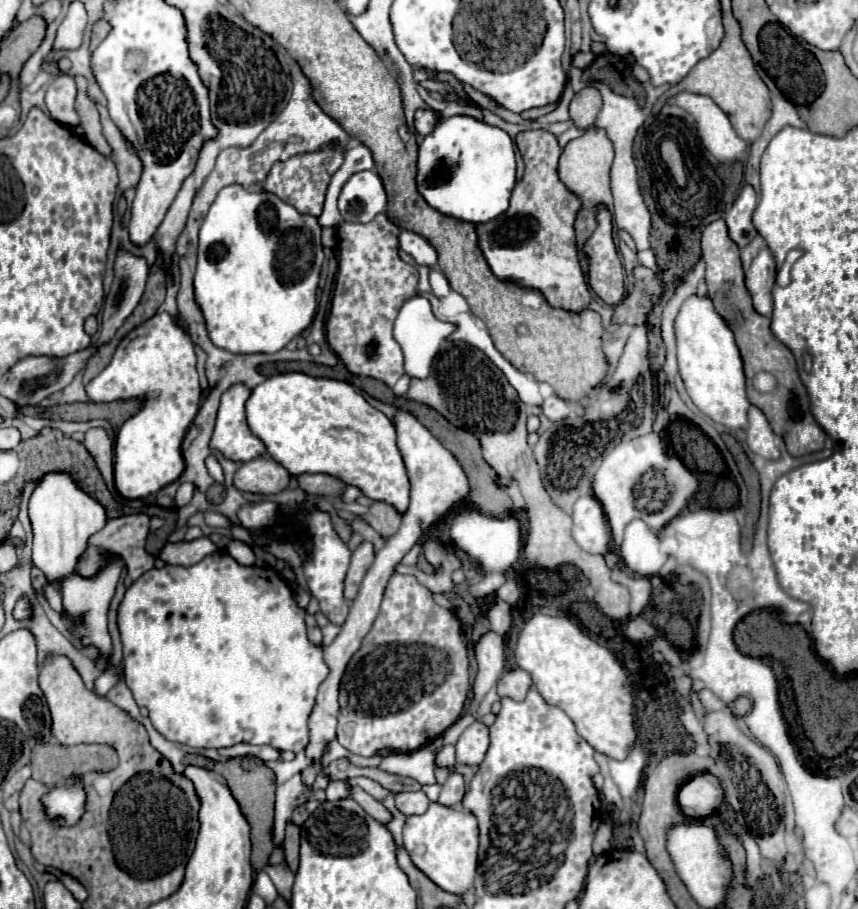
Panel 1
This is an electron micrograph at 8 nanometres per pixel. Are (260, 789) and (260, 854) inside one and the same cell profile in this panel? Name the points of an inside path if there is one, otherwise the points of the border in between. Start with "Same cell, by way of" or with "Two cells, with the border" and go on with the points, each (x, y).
Same cell, by way of (261, 822)

